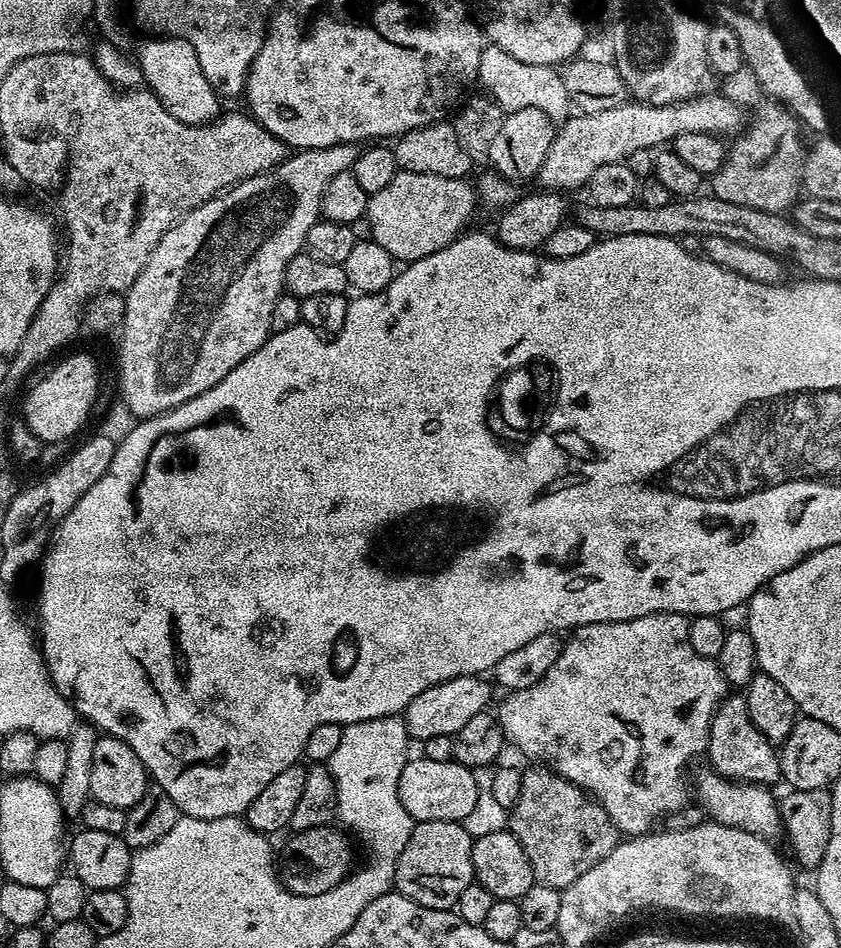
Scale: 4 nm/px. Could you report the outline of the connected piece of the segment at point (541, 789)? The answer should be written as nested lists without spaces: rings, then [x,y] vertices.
[[[547,766],[532,767],[536,768],[525,771],[522,775],[522,790],[510,809],[512,817],[509,818],[507,827],[516,835],[525,850],[535,883],[563,890],[569,888],[578,878],[582,878],[586,870],[602,862],[602,858],[606,858],[606,854],[610,854],[610,850],[614,850],[620,843],[622,833],[614,826],[606,810],[602,810],[599,802],[593,800],[577,784],[562,778]]]

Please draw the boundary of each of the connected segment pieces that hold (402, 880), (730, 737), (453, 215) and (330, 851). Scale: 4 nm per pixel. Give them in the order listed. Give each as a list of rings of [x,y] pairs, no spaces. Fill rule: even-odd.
[[[421,820],[413,823],[410,842],[406,842],[402,854],[396,860],[395,891],[434,910],[455,909],[458,898],[462,898],[462,890],[466,890],[466,886],[474,882],[472,871],[474,836],[464,827],[465,825],[458,820],[450,822]]]
[[[728,694],[720,701],[716,713],[712,716],[708,730],[706,757],[713,769],[730,780],[746,784],[772,786],[780,780],[780,762],[773,741],[763,736],[754,726],[743,695]]]
[[[397,171],[396,176],[390,178],[390,182],[382,190],[373,192],[368,197],[366,225],[368,224],[369,230],[372,231],[369,232],[371,239],[388,251],[396,262],[421,260],[442,250],[469,227],[468,219],[476,206],[478,207],[478,196],[473,185],[468,183],[467,179],[442,178],[438,174]]]
[[[323,824],[305,832],[289,835],[289,837],[284,844],[284,849],[281,852],[279,849],[278,852],[280,885],[286,891],[292,892],[296,896],[321,896],[326,894],[326,890],[338,886],[338,882],[345,880],[348,873],[353,871],[353,841],[347,831]]]

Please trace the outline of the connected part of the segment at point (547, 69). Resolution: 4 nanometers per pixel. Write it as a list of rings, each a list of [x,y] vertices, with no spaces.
[[[488,46],[478,62],[478,84],[484,87],[481,89],[488,96],[496,100],[504,114],[537,108],[546,113],[553,122],[563,122],[570,116],[568,95],[562,90],[560,75],[555,67],[547,64],[534,66],[530,62],[518,62],[518,58],[506,54],[506,50]]]

